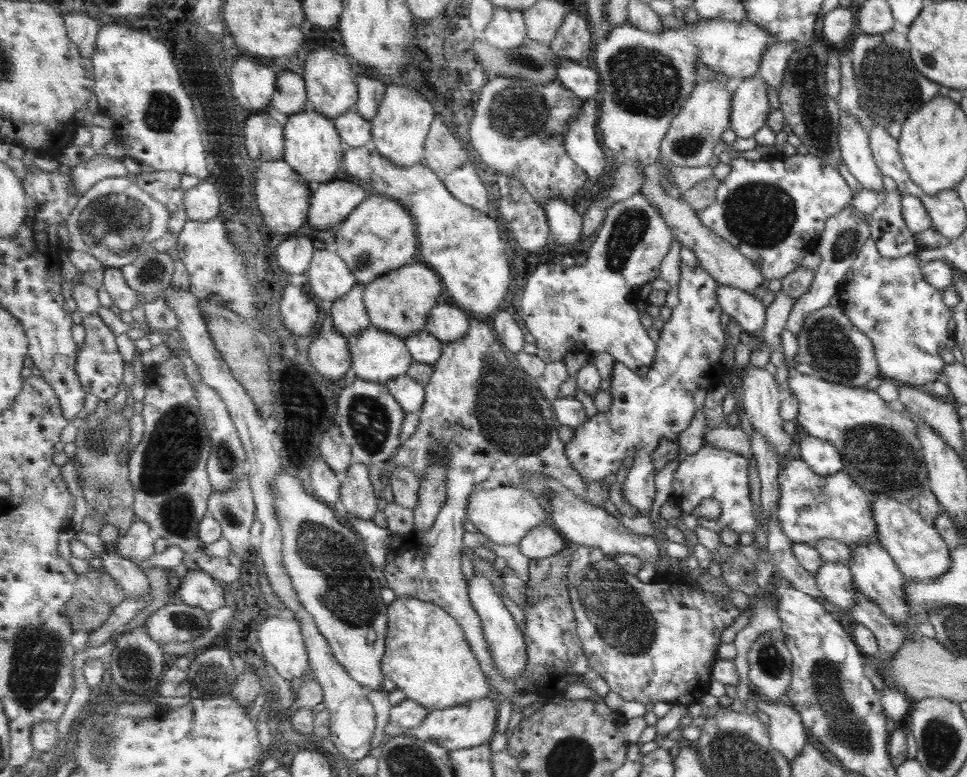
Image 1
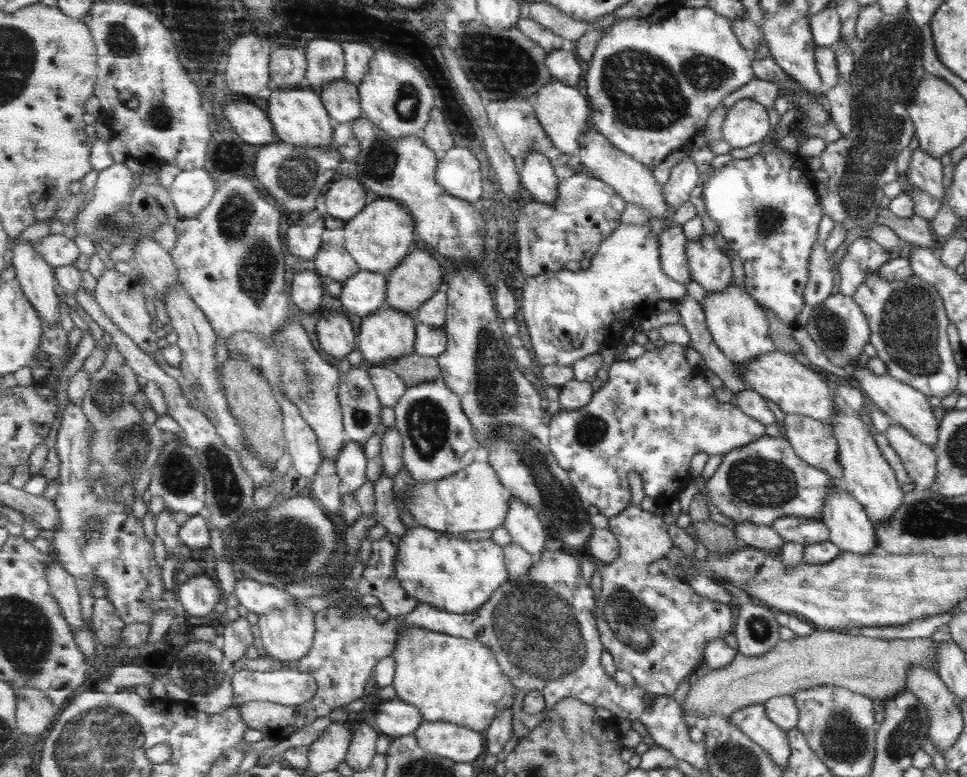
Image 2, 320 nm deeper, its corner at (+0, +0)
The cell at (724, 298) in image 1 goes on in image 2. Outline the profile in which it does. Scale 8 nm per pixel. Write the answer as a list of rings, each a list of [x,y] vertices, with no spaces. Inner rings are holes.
[[[709,235],[703,239],[692,241],[687,240],[686,253],[688,256],[689,266],[692,278],[707,292],[719,294],[723,288],[727,288],[731,281],[730,260],[723,252],[717,254],[717,248]]]

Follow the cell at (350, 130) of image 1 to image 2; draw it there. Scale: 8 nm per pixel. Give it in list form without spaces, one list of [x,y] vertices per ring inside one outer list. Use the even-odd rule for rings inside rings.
[[[346,79],[323,86],[319,94],[335,121],[352,123],[365,116],[358,88]]]

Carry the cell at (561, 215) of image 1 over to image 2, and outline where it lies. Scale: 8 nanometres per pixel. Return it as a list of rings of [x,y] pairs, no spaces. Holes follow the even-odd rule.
[[[539,151],[528,154],[520,164],[520,176],[525,189],[537,201],[551,204],[556,201],[561,179],[557,178],[549,158]]]

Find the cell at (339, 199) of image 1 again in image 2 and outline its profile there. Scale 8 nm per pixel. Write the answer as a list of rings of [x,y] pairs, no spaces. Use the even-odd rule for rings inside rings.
[[[339,177],[322,199],[327,215],[346,222],[354,219],[367,206],[367,188],[357,177]]]

